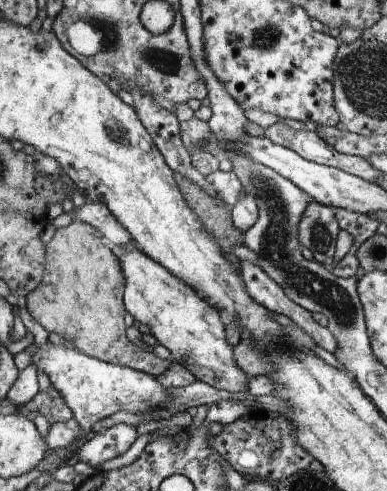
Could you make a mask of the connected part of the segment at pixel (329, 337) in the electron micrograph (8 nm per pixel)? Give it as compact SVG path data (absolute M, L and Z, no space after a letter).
M241 260L240 275L244 279L249 295L252 295L254 300L259 302L261 305L264 305L271 312L275 311L275 313L283 313L283 315L290 317L297 326L303 328L311 336L311 339L315 341L317 346L321 346L332 354L337 350L335 338L327 327L320 326L312 318L312 313L310 311L303 309L300 305L291 301L289 297L285 295L281 286L277 282L274 282L257 264L253 264L253 262L249 260Z

